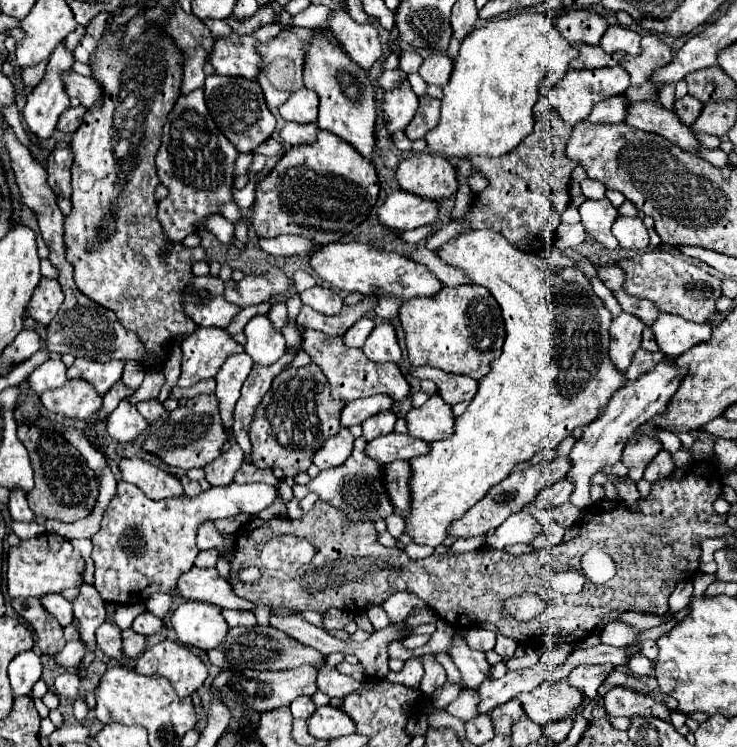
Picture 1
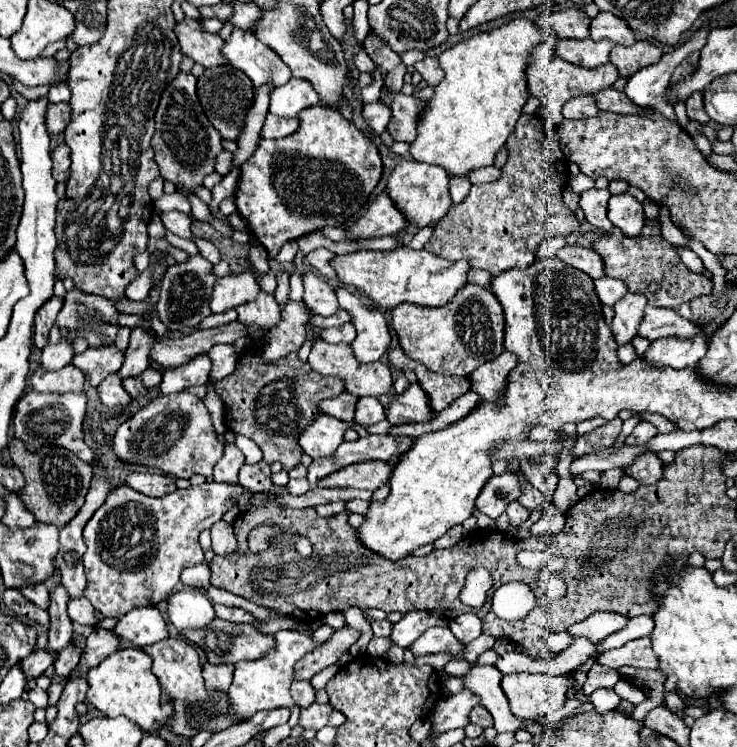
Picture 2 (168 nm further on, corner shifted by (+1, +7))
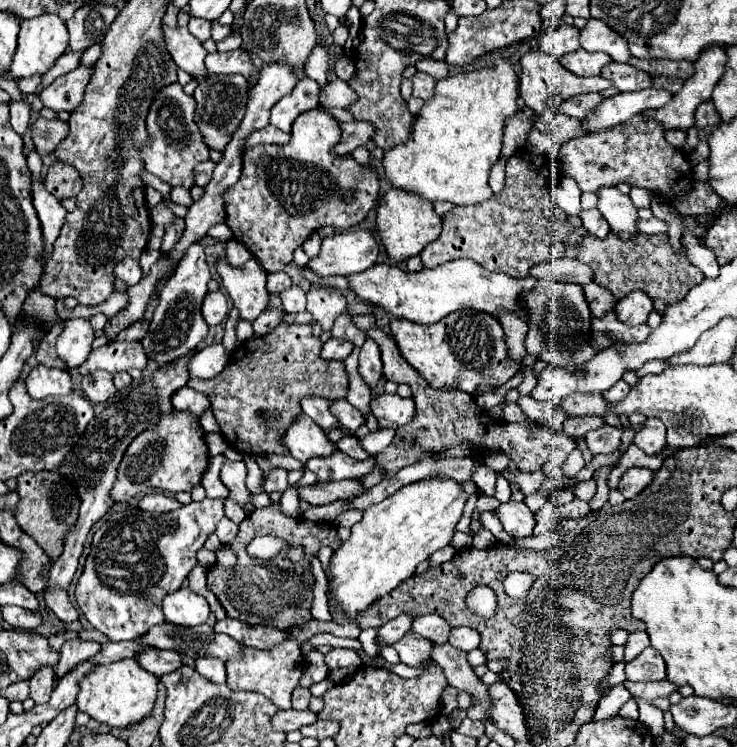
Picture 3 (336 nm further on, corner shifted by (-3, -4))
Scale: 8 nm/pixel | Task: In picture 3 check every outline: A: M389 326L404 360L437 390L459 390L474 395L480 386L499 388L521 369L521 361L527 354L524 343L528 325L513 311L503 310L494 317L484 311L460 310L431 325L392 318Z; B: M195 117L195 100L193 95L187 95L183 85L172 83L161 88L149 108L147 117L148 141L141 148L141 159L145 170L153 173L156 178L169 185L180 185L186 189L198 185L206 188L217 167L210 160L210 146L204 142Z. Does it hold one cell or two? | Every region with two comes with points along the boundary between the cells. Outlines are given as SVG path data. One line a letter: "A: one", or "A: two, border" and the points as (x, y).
A: two, border (497, 316), (498, 322), (505, 334), (506, 356), (511, 360), (520, 362)
B: two, border (209, 160), (204, 160), (195, 167), (194, 181), (196, 184)

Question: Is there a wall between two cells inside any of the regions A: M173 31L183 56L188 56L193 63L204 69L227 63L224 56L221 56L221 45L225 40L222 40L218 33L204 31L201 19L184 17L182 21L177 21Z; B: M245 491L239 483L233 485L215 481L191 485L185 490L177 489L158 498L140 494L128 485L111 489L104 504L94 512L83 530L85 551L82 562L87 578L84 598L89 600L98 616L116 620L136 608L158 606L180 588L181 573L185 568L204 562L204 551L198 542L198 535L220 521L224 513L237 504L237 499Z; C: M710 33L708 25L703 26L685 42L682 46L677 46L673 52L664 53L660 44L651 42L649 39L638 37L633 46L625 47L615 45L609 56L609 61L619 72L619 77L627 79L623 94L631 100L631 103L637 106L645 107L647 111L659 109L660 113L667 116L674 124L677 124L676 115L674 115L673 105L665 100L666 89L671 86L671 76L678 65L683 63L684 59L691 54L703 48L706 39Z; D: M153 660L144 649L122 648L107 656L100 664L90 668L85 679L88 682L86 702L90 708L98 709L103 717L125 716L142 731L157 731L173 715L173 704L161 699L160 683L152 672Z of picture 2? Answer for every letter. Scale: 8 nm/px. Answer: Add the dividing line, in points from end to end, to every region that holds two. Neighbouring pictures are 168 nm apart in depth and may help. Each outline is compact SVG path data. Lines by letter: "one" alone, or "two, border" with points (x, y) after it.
A: one
B: one
C: two, border (663, 54), (656, 63), (641, 67), (627, 79)
D: one

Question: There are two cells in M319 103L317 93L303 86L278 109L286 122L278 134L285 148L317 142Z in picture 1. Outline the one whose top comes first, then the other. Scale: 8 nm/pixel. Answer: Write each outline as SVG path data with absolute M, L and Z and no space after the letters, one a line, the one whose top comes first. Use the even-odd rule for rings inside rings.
M303 86L283 103L278 112L285 122L314 123L318 118L319 103L317 93Z
M286 122L281 128L278 138L285 148L296 145L313 145L317 142L319 125L314 123Z

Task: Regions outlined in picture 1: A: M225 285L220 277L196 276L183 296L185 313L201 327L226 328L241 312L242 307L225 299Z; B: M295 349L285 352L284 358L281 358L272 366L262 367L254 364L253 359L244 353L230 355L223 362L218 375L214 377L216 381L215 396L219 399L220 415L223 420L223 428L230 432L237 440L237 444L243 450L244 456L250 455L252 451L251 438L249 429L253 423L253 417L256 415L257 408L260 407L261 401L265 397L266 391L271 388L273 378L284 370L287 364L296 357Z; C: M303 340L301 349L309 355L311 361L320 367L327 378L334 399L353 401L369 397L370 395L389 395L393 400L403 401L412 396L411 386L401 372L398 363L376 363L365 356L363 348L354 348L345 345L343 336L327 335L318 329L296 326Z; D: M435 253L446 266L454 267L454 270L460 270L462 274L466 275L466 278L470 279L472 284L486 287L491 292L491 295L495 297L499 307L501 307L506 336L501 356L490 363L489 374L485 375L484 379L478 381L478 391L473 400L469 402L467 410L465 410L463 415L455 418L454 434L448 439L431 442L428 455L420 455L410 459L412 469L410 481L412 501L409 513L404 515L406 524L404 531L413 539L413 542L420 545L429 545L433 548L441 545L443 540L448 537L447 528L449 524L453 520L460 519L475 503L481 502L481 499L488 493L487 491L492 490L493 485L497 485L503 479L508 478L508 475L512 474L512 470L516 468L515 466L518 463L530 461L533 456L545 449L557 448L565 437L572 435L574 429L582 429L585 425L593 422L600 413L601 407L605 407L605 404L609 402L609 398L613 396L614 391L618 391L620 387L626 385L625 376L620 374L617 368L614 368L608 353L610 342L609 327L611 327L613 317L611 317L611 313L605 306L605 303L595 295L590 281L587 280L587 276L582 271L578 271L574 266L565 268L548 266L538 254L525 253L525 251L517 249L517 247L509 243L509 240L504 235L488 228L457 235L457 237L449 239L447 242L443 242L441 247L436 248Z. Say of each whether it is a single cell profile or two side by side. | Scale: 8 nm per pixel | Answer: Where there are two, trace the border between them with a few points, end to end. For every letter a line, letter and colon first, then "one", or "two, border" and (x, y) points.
A: one
B: two, border (254, 364), (242, 383), (239, 396), (234, 404), (230, 431)
C: one
D: one

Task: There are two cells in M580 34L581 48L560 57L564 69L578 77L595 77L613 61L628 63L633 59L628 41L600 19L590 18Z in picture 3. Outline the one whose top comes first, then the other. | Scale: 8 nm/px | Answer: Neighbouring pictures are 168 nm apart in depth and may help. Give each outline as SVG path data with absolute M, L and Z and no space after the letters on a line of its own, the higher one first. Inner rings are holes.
M590 18L580 34L580 46L588 52L603 52L613 61L628 63L633 59L628 48L628 41L617 31L613 31L600 19Z
M578 49L560 57L559 63L564 69L578 77L595 77L601 74L601 69L612 62L610 55L603 52L588 52Z

